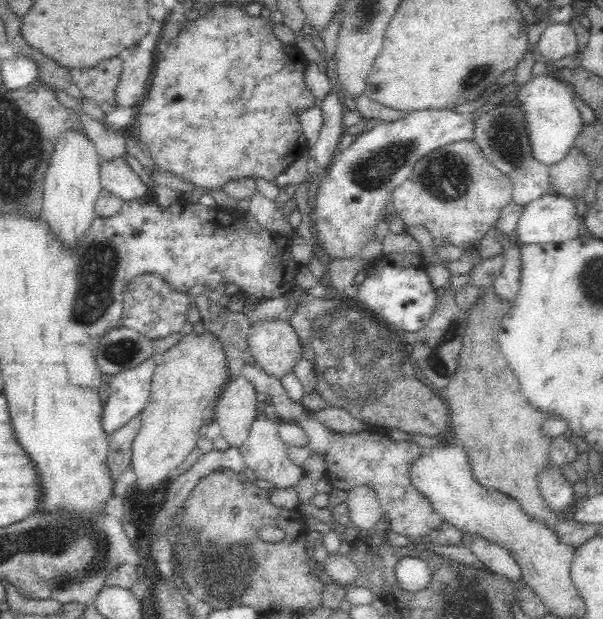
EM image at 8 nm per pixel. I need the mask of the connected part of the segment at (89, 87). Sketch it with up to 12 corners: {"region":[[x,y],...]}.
{"region":[[122,58],[73,69],[83,97],[107,114],[121,108],[116,87]]}

